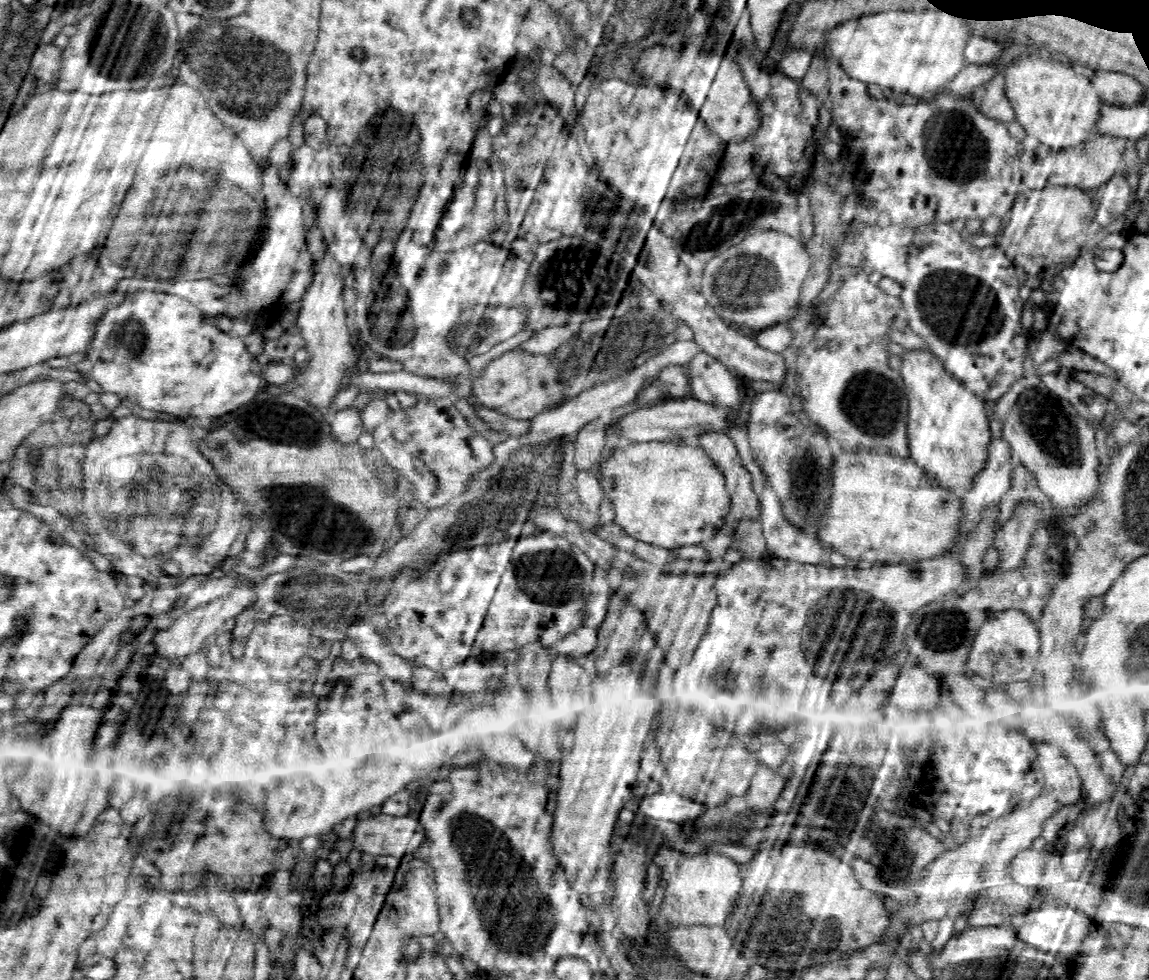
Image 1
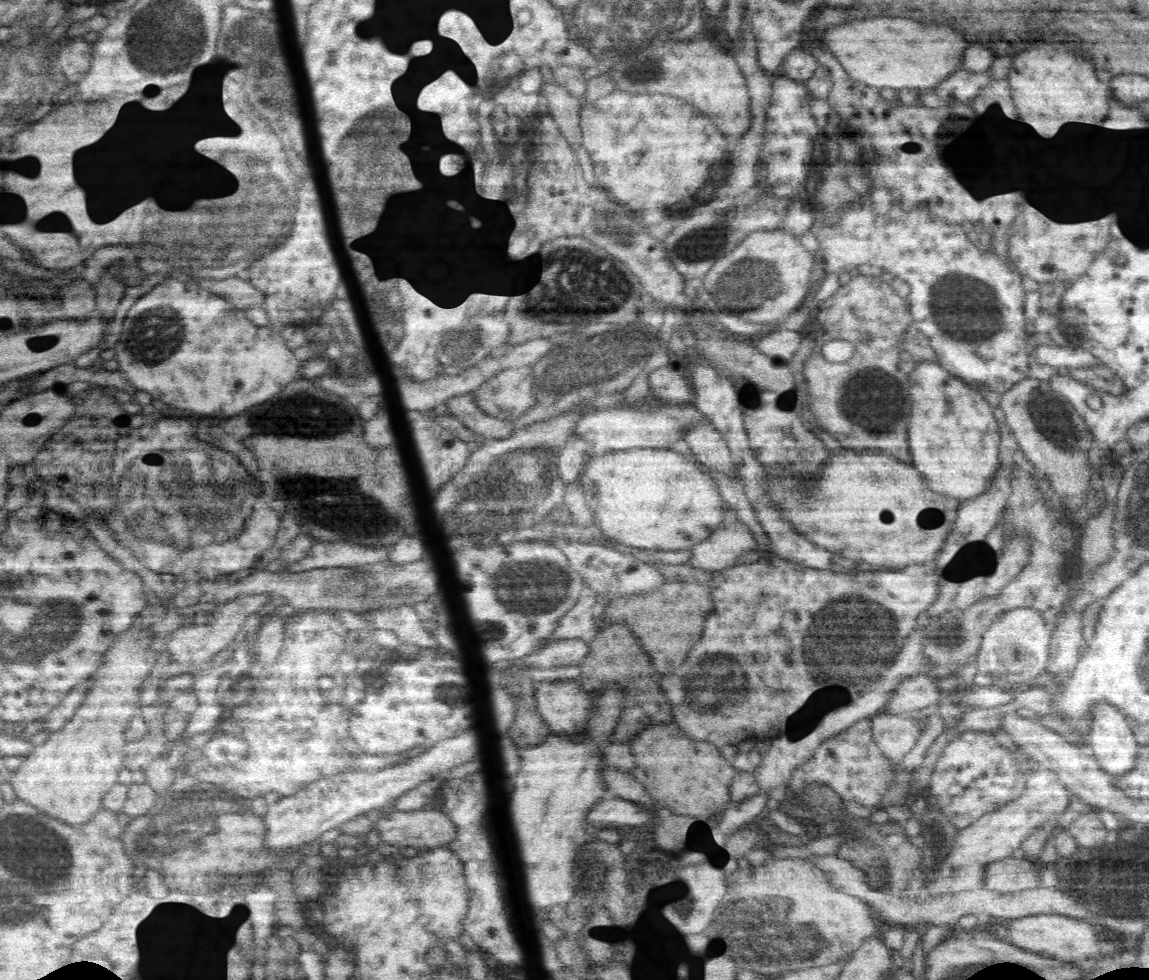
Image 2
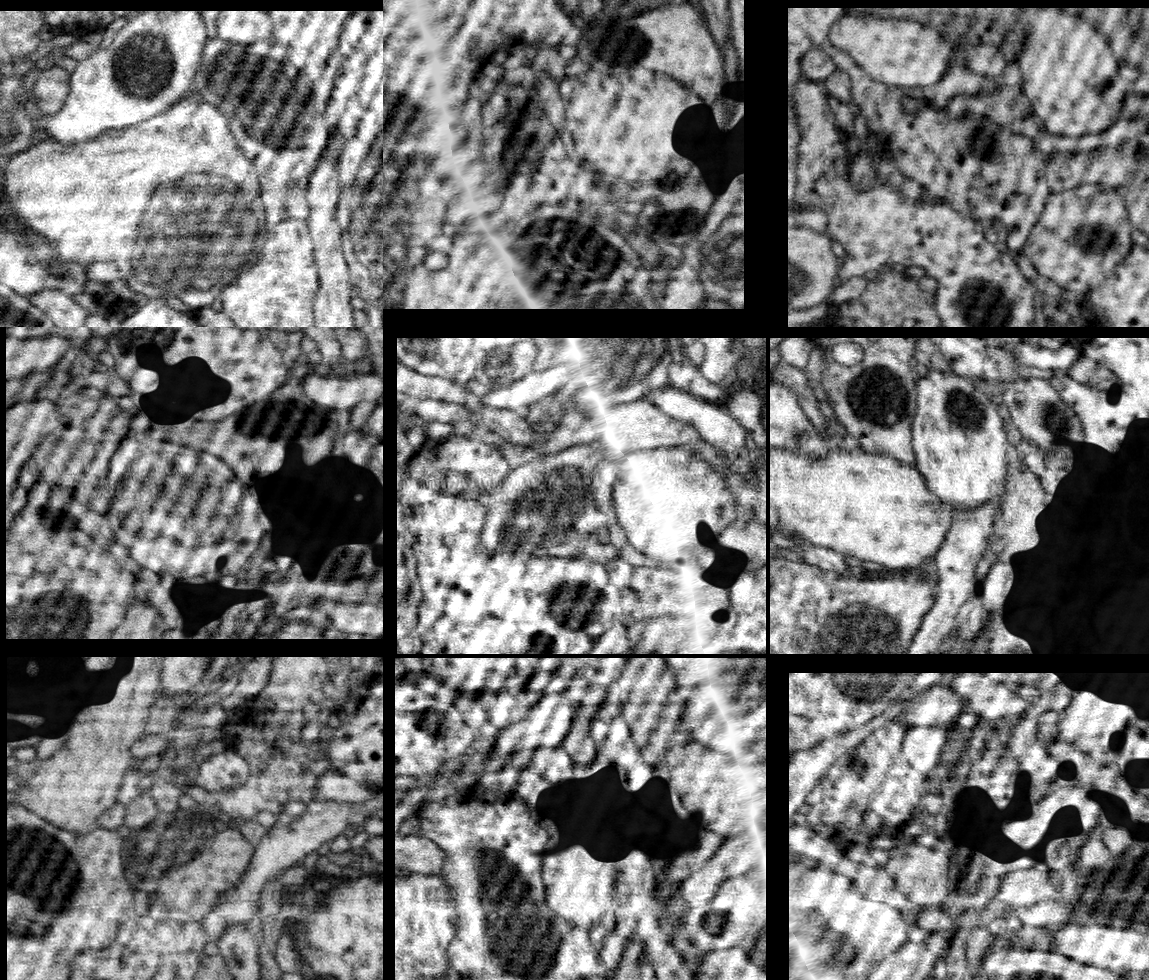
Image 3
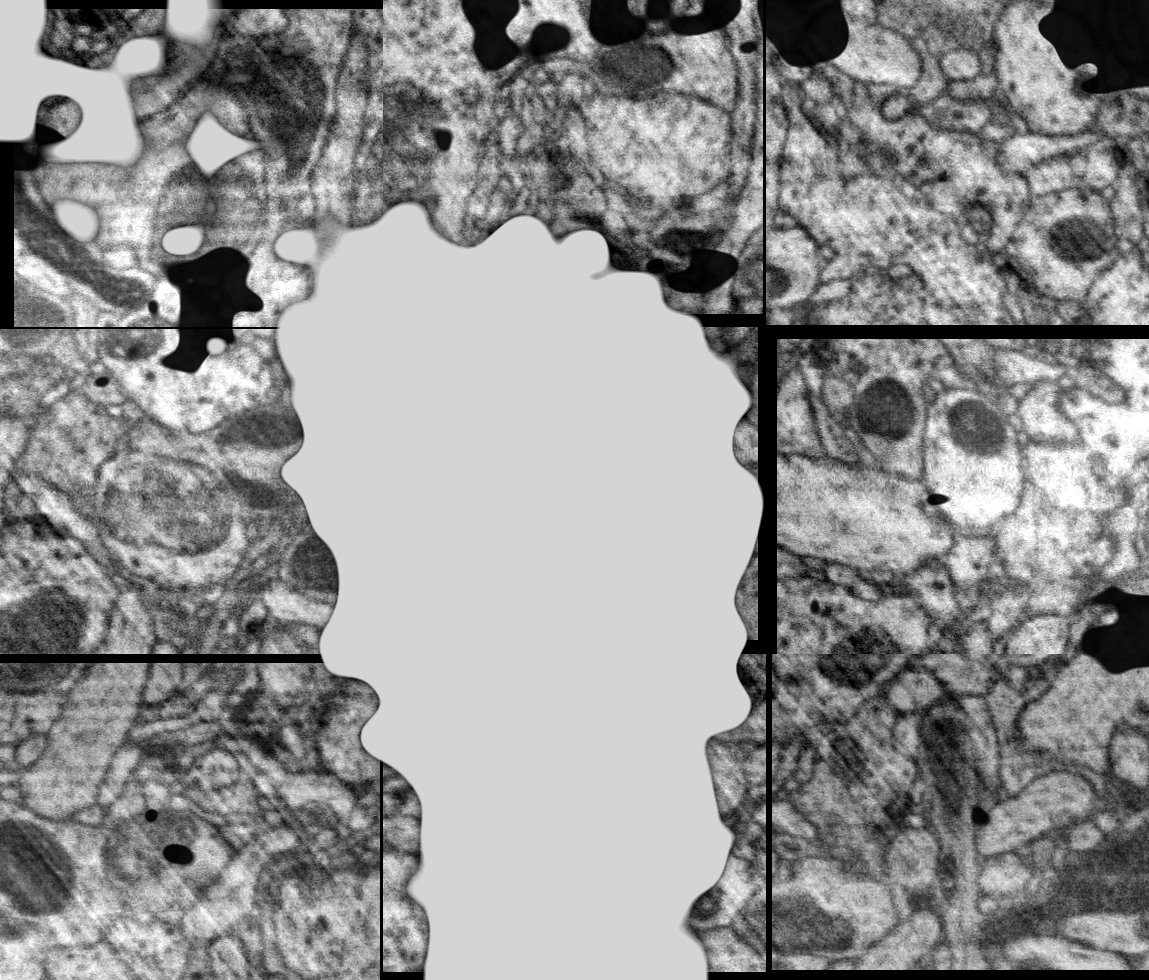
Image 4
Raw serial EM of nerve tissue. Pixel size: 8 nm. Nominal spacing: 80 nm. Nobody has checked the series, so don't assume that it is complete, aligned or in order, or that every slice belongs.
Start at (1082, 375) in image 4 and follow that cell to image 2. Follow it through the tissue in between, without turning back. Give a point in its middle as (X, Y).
(1102, 378)

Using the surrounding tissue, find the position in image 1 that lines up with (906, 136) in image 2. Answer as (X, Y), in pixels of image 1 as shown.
(898, 136)

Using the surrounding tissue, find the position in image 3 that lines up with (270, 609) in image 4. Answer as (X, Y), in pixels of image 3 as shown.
(284, 603)

